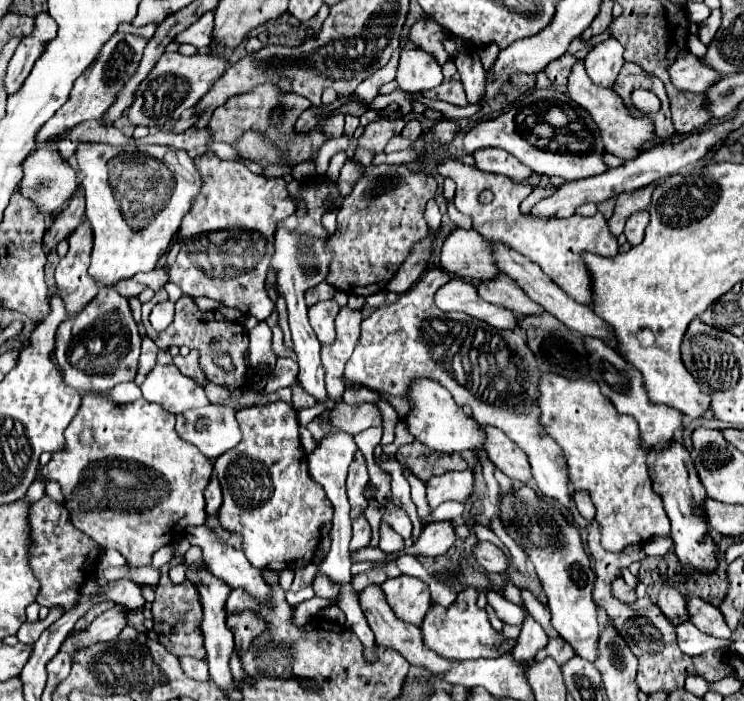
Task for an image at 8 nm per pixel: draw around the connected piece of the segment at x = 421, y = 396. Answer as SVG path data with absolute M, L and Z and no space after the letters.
M431 379L413 381L409 387L409 401L413 405L413 411L411 411L411 417L407 417L405 421L409 423L409 429L415 435L415 439L425 443L429 449L439 453L453 453L453 451L463 453L463 451L483 449L485 445L483 427L471 415L465 415L463 409L453 401L451 393L439 383Z

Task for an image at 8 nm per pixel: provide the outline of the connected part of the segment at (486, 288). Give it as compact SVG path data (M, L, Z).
M499 275L497 279L493 281L483 281L479 287L479 295L493 303L493 305L499 305L499 307L505 307L505 309L511 309L519 315L539 315L543 313L543 307L535 301L531 301L527 297L527 293L519 287L517 281L513 281L511 277L507 275Z

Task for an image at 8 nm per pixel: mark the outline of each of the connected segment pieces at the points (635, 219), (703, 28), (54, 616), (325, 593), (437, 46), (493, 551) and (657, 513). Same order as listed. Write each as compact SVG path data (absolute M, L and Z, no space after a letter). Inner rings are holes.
M637 211L627 219L623 233L625 233L625 237L631 245L639 245L643 241L647 223L649 223L649 213L647 211Z
M715 9L715 11L711 11L711 17L707 21L699 23L699 39L701 39L701 43L709 45L713 41L713 37L715 37L719 25L721 25L721 11Z
M51 609L44 620L38 620L34 623L23 623L16 636L21 643L33 645L42 632L55 623L59 617L61 617L61 611L59 609Z
M319 571L315 575L311 587L313 587L313 591L315 591L317 597L331 599L331 597L337 597L339 595L339 585L335 585L329 577L323 577L323 573L319 573Z
M419 19L413 29L411 29L411 41L413 43L419 43L423 51L429 51L433 57L439 59L439 63L447 63L449 59L453 59L453 55L449 55L441 41L447 37L445 29L433 21L427 21L427 19Z
M479 541L475 547L475 559L487 573L505 573L509 569L507 555L493 543Z
M547 373L541 377L539 385L541 397L539 397L539 409L541 409L541 423L547 429L551 437L561 445L567 457L569 465L569 477L575 489L587 489L591 493L593 505L597 509L597 521L601 525L601 543L607 551L623 551L629 545L643 545L651 537L669 537L669 517L663 509L663 499L659 493L655 493L651 477L649 477L649 465L647 465L647 453L653 447L643 447L643 439L639 435L637 421L633 421L629 415L619 415L617 409L611 405L611 401L601 393L597 381L577 379L571 381L561 375Z

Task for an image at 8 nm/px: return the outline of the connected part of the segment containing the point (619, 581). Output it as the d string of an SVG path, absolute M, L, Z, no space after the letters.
M617 577L617 579L613 579L613 583L611 583L611 593L613 593L613 597L617 597L619 601L623 601L623 603L633 603L635 599L637 599L637 595L635 595L635 591L631 589L631 587L627 587L627 583L623 581L623 577Z

